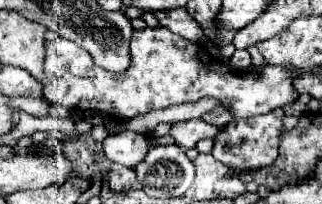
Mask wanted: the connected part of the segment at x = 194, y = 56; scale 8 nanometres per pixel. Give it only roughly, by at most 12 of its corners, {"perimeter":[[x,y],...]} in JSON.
{"perimeter":[[168,28],[110,74],[46,42],[50,104],[124,120],[216,98],[234,118],[296,100],[278,66],[232,72]]}

